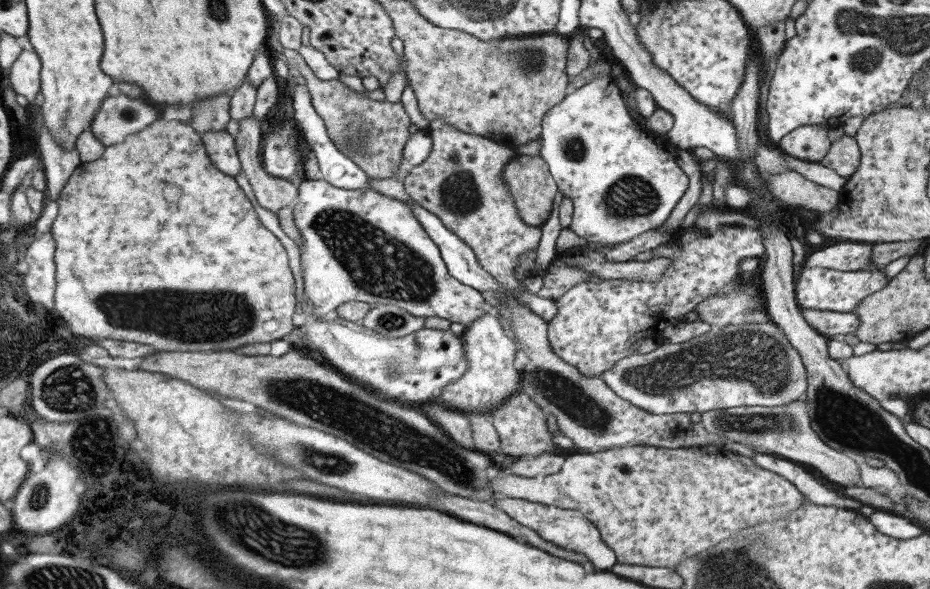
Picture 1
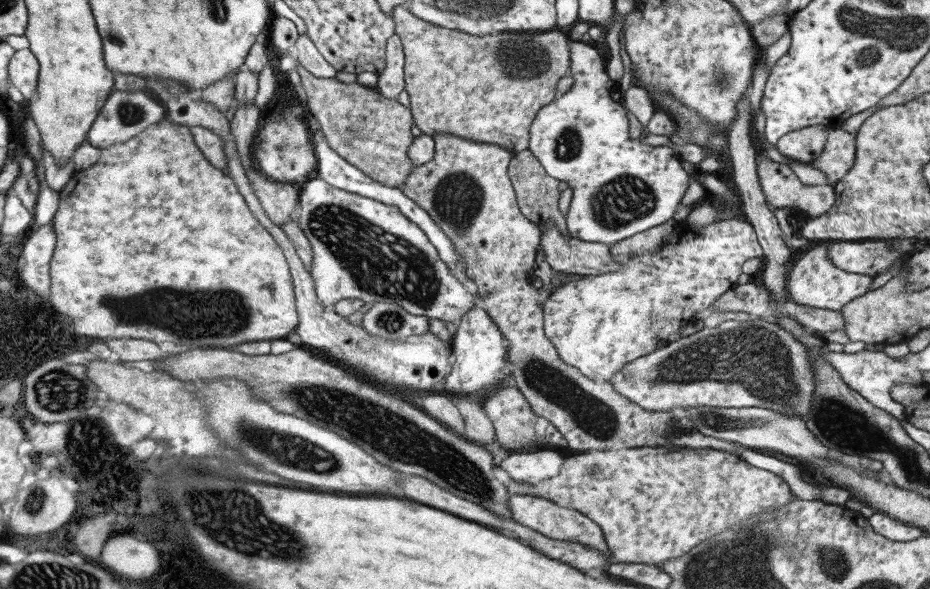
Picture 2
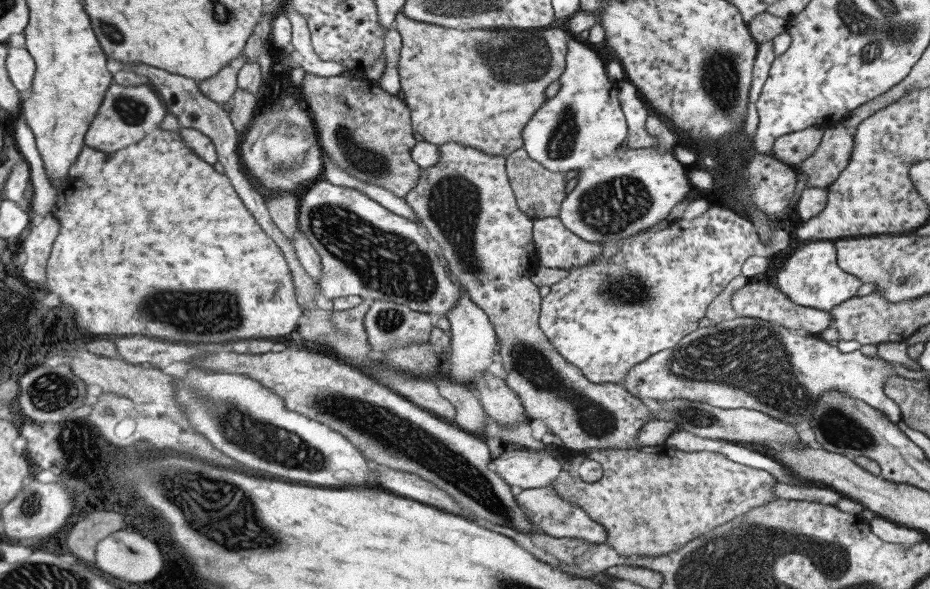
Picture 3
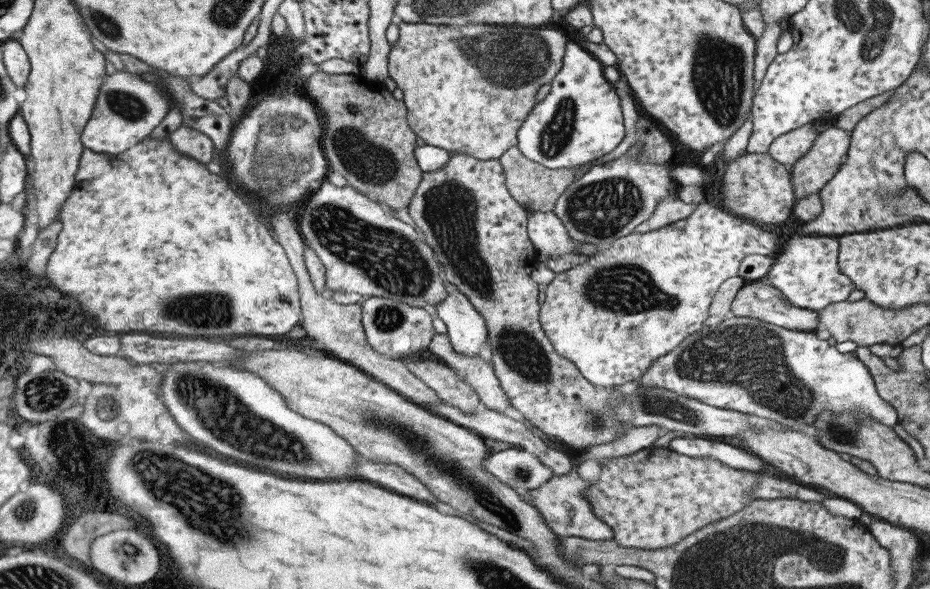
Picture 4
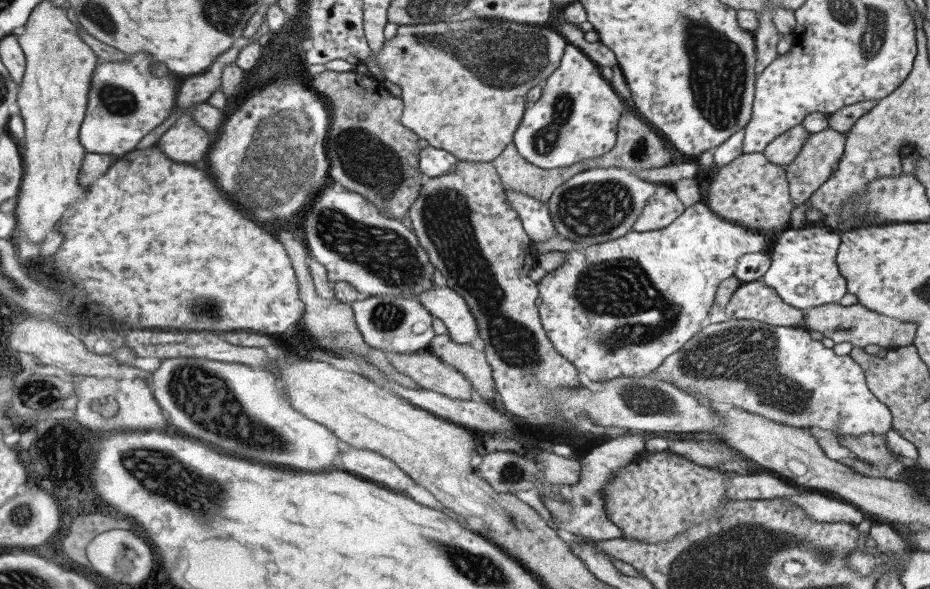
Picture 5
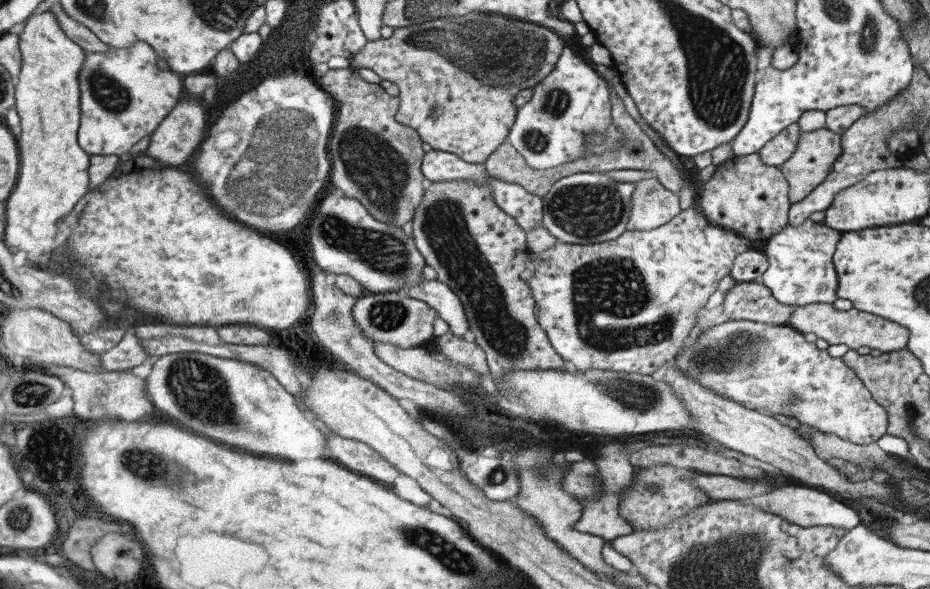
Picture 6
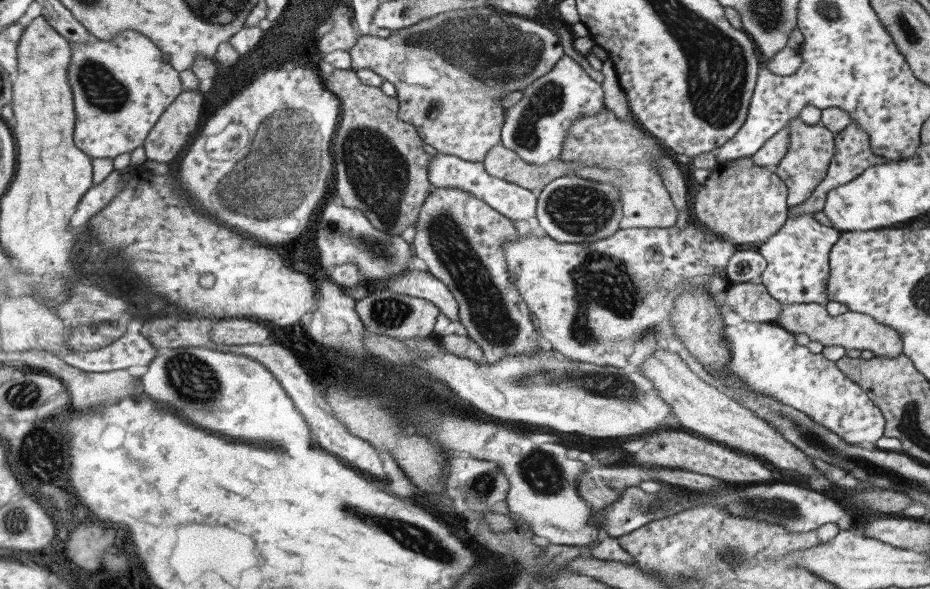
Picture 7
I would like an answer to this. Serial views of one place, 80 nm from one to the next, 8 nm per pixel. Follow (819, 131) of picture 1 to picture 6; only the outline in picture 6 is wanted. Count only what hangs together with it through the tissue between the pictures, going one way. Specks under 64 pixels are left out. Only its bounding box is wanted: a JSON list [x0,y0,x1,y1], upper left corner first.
[757,123,800,167]

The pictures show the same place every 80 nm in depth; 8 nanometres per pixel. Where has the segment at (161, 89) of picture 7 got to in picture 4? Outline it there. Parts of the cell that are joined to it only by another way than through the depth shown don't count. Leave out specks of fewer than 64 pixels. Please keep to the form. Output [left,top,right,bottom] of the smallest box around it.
[82,70,172,155]

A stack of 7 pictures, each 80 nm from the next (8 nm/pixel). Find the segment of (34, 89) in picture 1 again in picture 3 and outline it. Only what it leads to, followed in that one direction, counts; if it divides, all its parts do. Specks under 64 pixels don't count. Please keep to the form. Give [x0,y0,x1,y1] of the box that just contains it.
[6,45,38,91]

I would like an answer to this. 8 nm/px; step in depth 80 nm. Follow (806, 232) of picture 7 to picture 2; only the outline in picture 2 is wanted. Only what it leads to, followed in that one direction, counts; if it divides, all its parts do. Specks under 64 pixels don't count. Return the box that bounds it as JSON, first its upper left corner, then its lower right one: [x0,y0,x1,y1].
[786,244,872,311]

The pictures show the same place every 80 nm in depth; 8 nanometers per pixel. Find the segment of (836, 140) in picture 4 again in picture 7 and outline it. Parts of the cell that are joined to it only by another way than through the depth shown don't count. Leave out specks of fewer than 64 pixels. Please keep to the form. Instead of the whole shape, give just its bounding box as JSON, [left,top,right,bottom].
[773,116,835,210]

